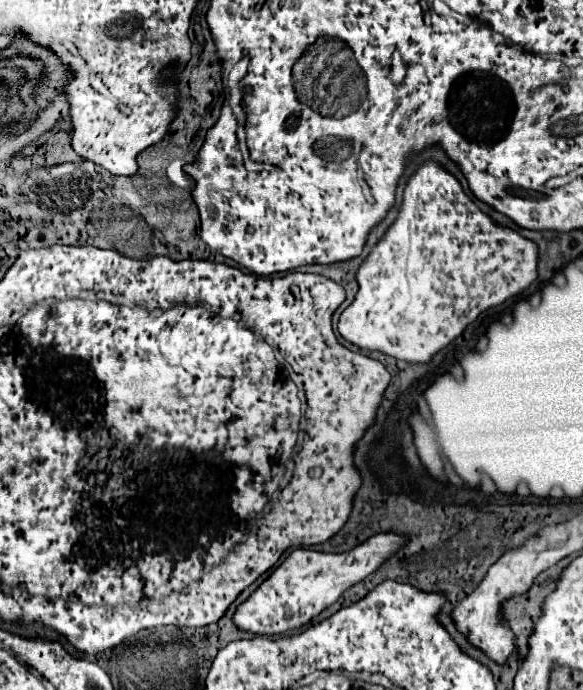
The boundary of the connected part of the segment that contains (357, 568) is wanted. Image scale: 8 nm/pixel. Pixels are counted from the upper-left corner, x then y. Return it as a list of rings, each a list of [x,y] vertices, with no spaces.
[[[377,534],[343,554],[325,554],[312,548],[298,547],[249,596],[249,600],[237,608],[233,622],[245,632],[261,636],[279,636],[289,630],[299,630],[331,606],[345,590],[373,574],[393,552],[403,548],[403,544],[405,538],[399,534]]]

